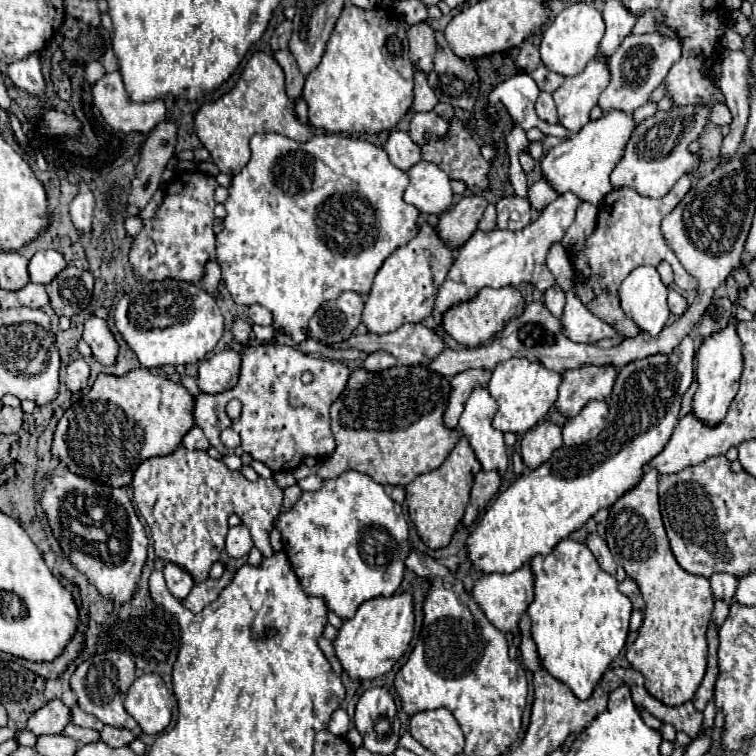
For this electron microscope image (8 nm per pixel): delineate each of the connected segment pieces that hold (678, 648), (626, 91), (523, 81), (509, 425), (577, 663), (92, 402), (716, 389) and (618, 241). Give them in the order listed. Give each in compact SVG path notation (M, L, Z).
M648 467L642 481L610 507L606 543L612 557L632 577L646 601L644 621L636 641L628 647L628 661L646 679L646 689L668 707L690 701L706 671L706 629L714 607L714 595L706 577L686 573L668 543L660 505L658 471Z
M644 33L644 35L628 35L616 53L608 59L612 81L600 95L600 107L604 111L616 107L626 113L632 113L640 105L650 99L650 93L666 79L670 67L680 61L682 47L676 43L676 37L662 37L658 33Z
M520 73L520 75L510 77L502 85L498 85L490 93L490 99L494 103L502 101L506 105L508 113L512 115L514 123L520 125L526 131L532 129L532 127L538 127L546 135L556 135L560 139L570 137L572 133L568 129L564 129L564 126L560 124L548 125L542 119L538 119L538 115L534 111L534 103L538 99L538 93L540 93L540 89L538 89L536 81L532 79L532 75L530 73Z
M508 359L494 367L492 379L488 383L488 393L496 399L498 411L492 421L492 425L500 431L512 431L512 433L526 433L532 429L540 419L546 417L550 407L556 401L558 387L562 383L560 371L546 369L540 361L528 361L528 359Z
M562 539L550 555L536 555L530 561L530 567L534 573L534 601L528 607L528 615L532 619L532 639L536 643L540 661L548 673L566 683L578 699L588 699L602 673L618 657L626 643L632 603L624 593L618 591L616 577L600 569L592 551L584 543Z
M138 367L132 369L126 377L98 375L88 395L74 403L58 421L52 453L60 459L60 463L64 463L72 473L80 477L98 479L110 487L126 487L132 483L132 475L144 459L156 455L170 455L182 443L182 437L194 427L192 411L194 397L190 395L190 391L180 383L154 375L150 369Z
M732 317L724 329L714 331L712 335L704 337L704 343L696 351L698 391L694 395L692 413L708 425L716 425L724 419L730 407L730 401L738 391L738 381L744 369L744 361L742 361L742 343L740 343L740 337L736 335L736 323L740 321Z
M682 175L676 181L676 185L672 187L672 191L668 191L668 195L664 195L660 199L644 197L644 195L632 191L630 187L614 189L612 193L608 193L604 197L604 201L600 203L596 229L588 237L584 253L572 255L574 271L578 275L588 277L586 285L582 285L578 279L574 279L574 291L576 291L576 295L580 297L582 303L588 303L600 291L618 293L622 279L632 269L636 269L640 265L658 265L660 261L668 261L672 265L672 269L674 269L674 283L680 289L696 289L698 287L696 279L682 267L682 263L678 261L674 251L666 245L664 235L660 231L660 221L656 221L656 217L666 217L680 203L680 199L688 193L688 189L690 189L690 177Z

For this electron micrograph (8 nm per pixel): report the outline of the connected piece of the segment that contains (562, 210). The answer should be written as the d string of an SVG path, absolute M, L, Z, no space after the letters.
M570 191L564 195L558 195L556 201L544 207L544 211L538 215L536 221L528 223L520 231L508 231L508 229L492 229L492 231L474 231L474 235L464 243L464 247L458 249L452 269L446 275L444 285L440 287L436 295L436 307L434 307L434 319L440 325L442 315L446 309L450 309L456 303L468 301L474 297L482 287L494 285L494 289L506 287L506 285L520 285L530 283L538 287L540 291L546 291L548 287L556 285L554 275L546 267L546 255L554 243L560 243L566 229L574 223L580 197L572 195Z

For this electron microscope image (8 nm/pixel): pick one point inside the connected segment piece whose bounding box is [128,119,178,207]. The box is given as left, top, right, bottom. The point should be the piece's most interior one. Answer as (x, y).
(159, 147)

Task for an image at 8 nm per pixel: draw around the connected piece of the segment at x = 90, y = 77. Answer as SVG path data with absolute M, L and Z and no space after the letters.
M92 61L92 63L88 63L88 65L86 65L86 73L84 73L84 77L86 77L86 81L88 81L88 83L92 83L92 85L94 85L98 79L102 79L102 77L104 77L104 73L106 73L106 71L104 71L102 63L100 63L100 61Z

